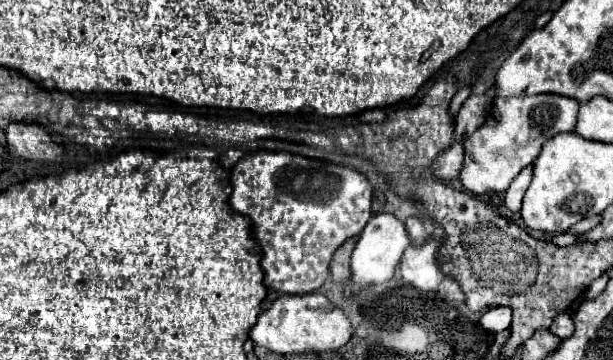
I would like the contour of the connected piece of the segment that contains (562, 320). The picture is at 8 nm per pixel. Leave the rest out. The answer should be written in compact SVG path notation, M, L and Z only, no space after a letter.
M570 311L560 313L560 315L552 321L550 331L552 331L554 335L558 335L560 339L568 339L568 337L574 333L574 323L572 323L572 315L570 315Z

